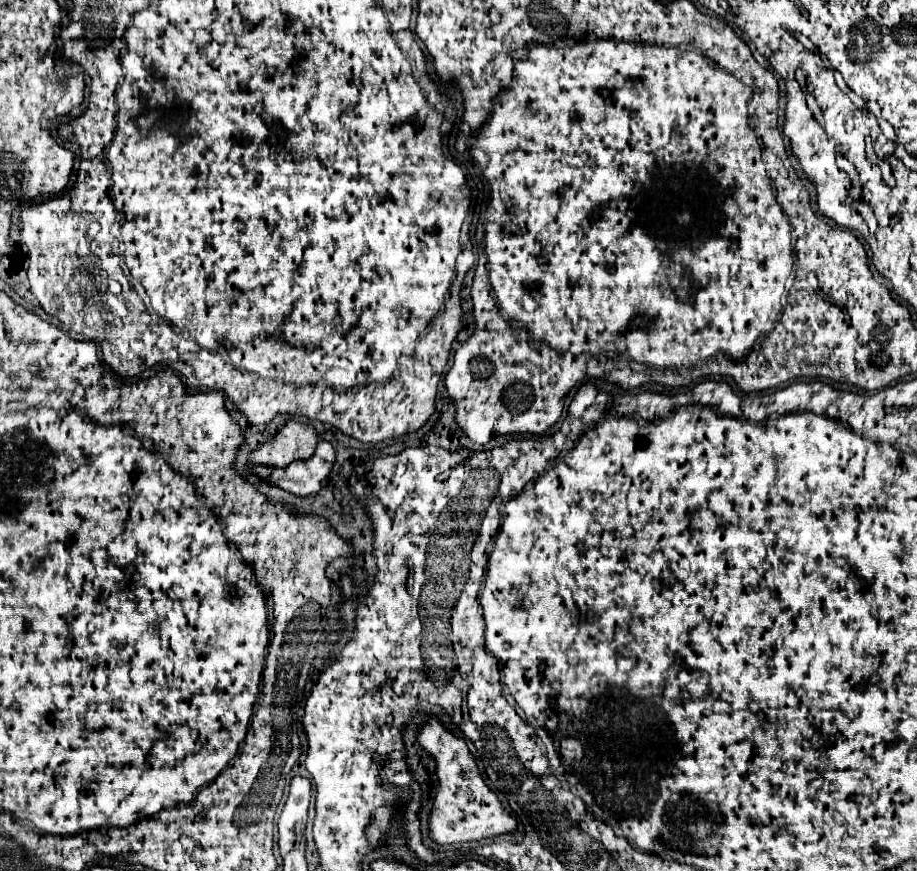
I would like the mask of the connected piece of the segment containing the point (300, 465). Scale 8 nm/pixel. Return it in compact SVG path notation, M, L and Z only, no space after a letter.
M321 440L315 454L309 460L299 460L289 464L289 468L267 468L267 466L255 466L253 472L261 476L267 484L279 486L295 496L313 496L319 494L329 478L331 478L331 468L335 464L335 448Z

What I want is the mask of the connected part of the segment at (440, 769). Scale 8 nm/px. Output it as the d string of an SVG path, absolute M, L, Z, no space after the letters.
M431 718L422 726L417 734L417 742L437 762L437 776L439 788L433 804L433 812L429 816L431 838L439 844L453 844L453 842L469 842L469 840L483 840L501 834L509 834L517 828L517 820L503 810L495 792L487 788L483 776L477 770L477 764L465 744L463 738L453 736L445 730L439 720Z

